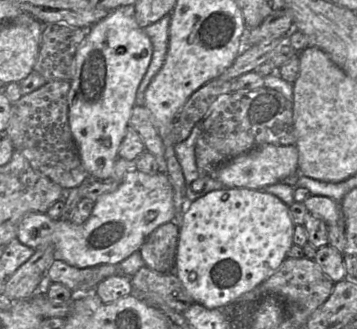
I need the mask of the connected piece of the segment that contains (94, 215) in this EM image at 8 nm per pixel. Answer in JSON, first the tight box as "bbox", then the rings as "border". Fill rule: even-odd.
{"bbox":[17,168,175,268],"border":[[[132,168],[119,183],[116,190],[101,195],[94,208],[81,225],[70,220],[51,219],[46,213],[31,212],[21,220],[17,239],[24,245],[37,249],[41,246],[54,247],[54,259],[62,260],[77,268],[95,267],[101,264],[119,264],[132,253],[139,251],[146,238],[160,225],[175,218],[173,188],[165,173],[147,174]]]}

